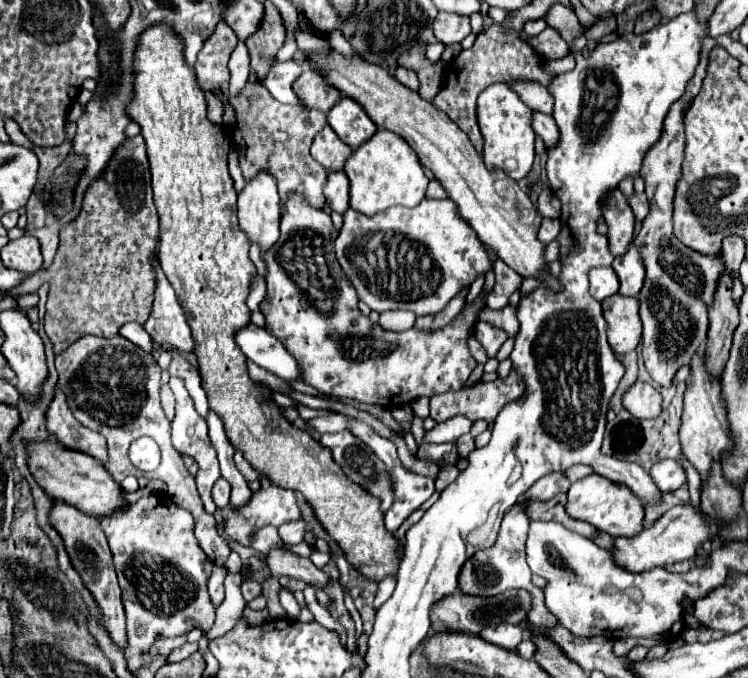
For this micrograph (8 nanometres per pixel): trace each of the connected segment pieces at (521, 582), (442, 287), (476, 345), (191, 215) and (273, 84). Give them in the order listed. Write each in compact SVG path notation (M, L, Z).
M518 501L518 505L514 505L514 509L510 509L510 513L506 513L506 517L502 519L502 527L500 527L500 535L498 541L492 549L484 549L474 553L474 557L470 557L470 561L464 563L462 571L460 571L460 589L464 593L470 595L498 595L504 593L508 589L526 589L532 593L532 609L528 613L528 619L532 625L558 625L558 619L546 609L544 605L544 597L542 597L542 589L536 587L532 583L532 573L530 567L526 565L526 537L528 537L528 519L526 519L526 501Z
M424 199L420 205L416 205L416 207L412 207L412 209L408 209L408 207L390 207L390 209L382 211L382 213L378 213L378 215L374 215L374 217L366 217L366 215L362 215L362 213L354 211L354 209L348 209L348 211L344 213L344 225L342 225L342 229L340 229L340 235L338 235L338 239L336 239L336 259L338 259L340 267L344 269L344 273L348 275L348 279L352 281L354 289L358 291L358 299L364 301L370 309L374 309L374 311L378 311L378 313L390 311L390 309L412 309L416 315L438 313L438 311L442 311L442 309L446 307L446 303L448 303L462 287L470 285L470 283L476 279L476 275L490 271L490 259L488 259L486 251L482 249L482 243L478 241L476 233L474 233L470 227L466 227L464 223L466 223L466 221L462 221L462 217L458 217L458 213L454 213L454 203L452 203L450 199L444 199L444 201L442 201L442 199Z
M473 335L468 339L467 344L470 353L475 358L475 360L478 363L485 364L488 360L486 351L482 349L481 344L475 339Z
M154 25L140 35L134 69L136 91L134 103L128 107L128 117L140 125L148 149L154 205L160 217L158 261L170 285L174 287L178 303L182 305L186 321L192 329L194 355L198 359L202 387L206 389L210 409L214 409L214 413L222 417L224 431L232 447L242 451L244 459L260 475L270 477L270 481L274 481L278 487L294 489L304 495L308 505L314 509L314 515L320 525L338 543L350 565L362 577L374 581L382 581L390 575L396 577L404 545L384 527L384 515L378 497L370 497L366 489L354 485L354 481L350 481L346 473L338 469L338 463L330 457L330 451L324 445L314 441L308 431L294 427L282 415L282 409L272 399L272 391L250 379L246 357L242 357L242 351L238 349L238 345L234 345L234 333L238 333L242 325L250 323L250 309L246 305L246 299L252 289L256 267L248 257L250 243L238 227L236 191L234 181L228 173L230 141L220 125L210 123L206 119L204 91L198 87L196 73L192 67L186 65L182 47L168 27Z
M284 61L284 63L276 63L272 69L270 69L270 73L268 73L268 77L266 77L266 81L264 81L264 87L270 91L270 95L276 99L276 101L280 101L280 103L290 103L290 105L294 105L294 103L300 103L298 101L298 95L294 93L294 81L298 79L298 75L302 73L302 69L298 69L296 67L298 63L294 63L294 61Z

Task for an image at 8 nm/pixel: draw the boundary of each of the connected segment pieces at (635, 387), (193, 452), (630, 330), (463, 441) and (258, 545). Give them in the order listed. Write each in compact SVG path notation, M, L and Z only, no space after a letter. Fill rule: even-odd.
M636 381L626 389L622 405L636 419L652 419L662 409L662 397L652 385Z
M172 377L170 379L170 389L176 397L176 417L172 421L172 445L176 447L178 453L184 453L184 455L190 455L196 463L198 463L198 475L196 475L196 485L198 485L198 493L202 497L202 503L204 503L204 509L208 513L214 513L216 505L212 501L212 495L210 495L210 489L214 485L214 481L220 477L220 467L218 467L218 459L216 459L216 451L208 439L208 427L206 427L206 421L196 413L194 409L194 403L184 387L184 381L178 379L178 377Z
M612 295L602 301L602 313L608 321L608 343L616 355L634 351L642 337L642 323L638 317L638 299Z
M467 433L459 437L458 440L456 441L456 446L458 455L461 458L466 458L470 454L470 452L476 448L474 439L470 435L470 433Z
M265 526L254 534L251 547L257 551L267 554L272 549L283 547L285 543L280 539L278 531L274 526Z

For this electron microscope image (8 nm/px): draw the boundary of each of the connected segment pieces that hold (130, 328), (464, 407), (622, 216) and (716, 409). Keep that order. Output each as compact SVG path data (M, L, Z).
M126 323L122 329L120 329L120 335L122 337L126 337L128 341L132 341L132 343L136 343L138 347L142 347L142 349L152 349L152 339L150 339L150 335L146 333L146 329L142 327L142 325L138 325L138 323Z
M510 371L510 375L508 375L506 379L496 379L496 381L492 381L492 383L480 381L480 383L476 383L474 387L460 389L458 393L442 393L442 395L430 397L430 417L432 417L434 421L446 421L446 419L450 419L450 417L454 417L454 415L464 415L464 417L468 417L470 421L476 421L476 419L494 421L496 415L498 415L498 411L500 411L506 403L518 399L518 397L522 395L522 391L524 391L524 381L522 381L522 377L520 377L518 373L514 373L514 371Z
M616 189L606 199L606 207L602 211L606 223L608 223L608 247L614 257L620 257L626 253L634 239L634 213L628 207L628 201L624 195Z
M696 353L692 359L692 383L688 385L684 393L684 415L682 415L682 427L680 427L680 443L682 443L682 455L700 471L702 477L706 477L710 463L720 461L720 455L732 447L730 433L728 433L728 421L726 421L726 409L724 401L720 397L720 381L708 379L704 361Z

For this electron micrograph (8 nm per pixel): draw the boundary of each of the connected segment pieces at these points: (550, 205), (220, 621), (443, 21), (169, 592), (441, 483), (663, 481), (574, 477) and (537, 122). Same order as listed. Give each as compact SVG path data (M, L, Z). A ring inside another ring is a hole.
M544 189L538 197L538 213L542 217L560 217L560 201L554 199L554 193L550 189Z
M226 571L226 579L224 579L226 599L216 609L216 623L206 633L208 639L216 639L216 637L224 635L226 631L230 631L238 623L238 617L242 617L242 611L246 607L246 601L244 601L244 597L240 593L240 585L242 585L242 575L240 573Z
M438 13L438 17L432 23L434 35L442 43L460 43L470 33L470 21L468 17L454 15L454 13Z
M164 493L146 495L122 507L104 525L122 589L128 645L140 651L148 651L156 635L174 637L190 633L194 627L208 631L214 617L202 571L204 553L194 537L194 519L190 511L168 499ZM204 613L206 623L202 623Z
M447 464L440 468L437 479L435 480L435 488L438 492L442 492L450 483L454 482L460 471L455 464Z
M664 459L664 461L654 463L650 469L650 477L658 485L658 489L664 493L676 491L686 481L684 469L674 459Z
M574 465L574 467L570 467L570 469L566 469L566 477L574 483L574 481L578 481L578 479L582 479L582 477L586 477L586 475L590 475L594 469L590 469L588 465Z
M532 111L532 129L538 137L542 137L542 141L546 143L546 147L554 147L558 141L558 127L554 123L552 117L540 113L540 111Z

